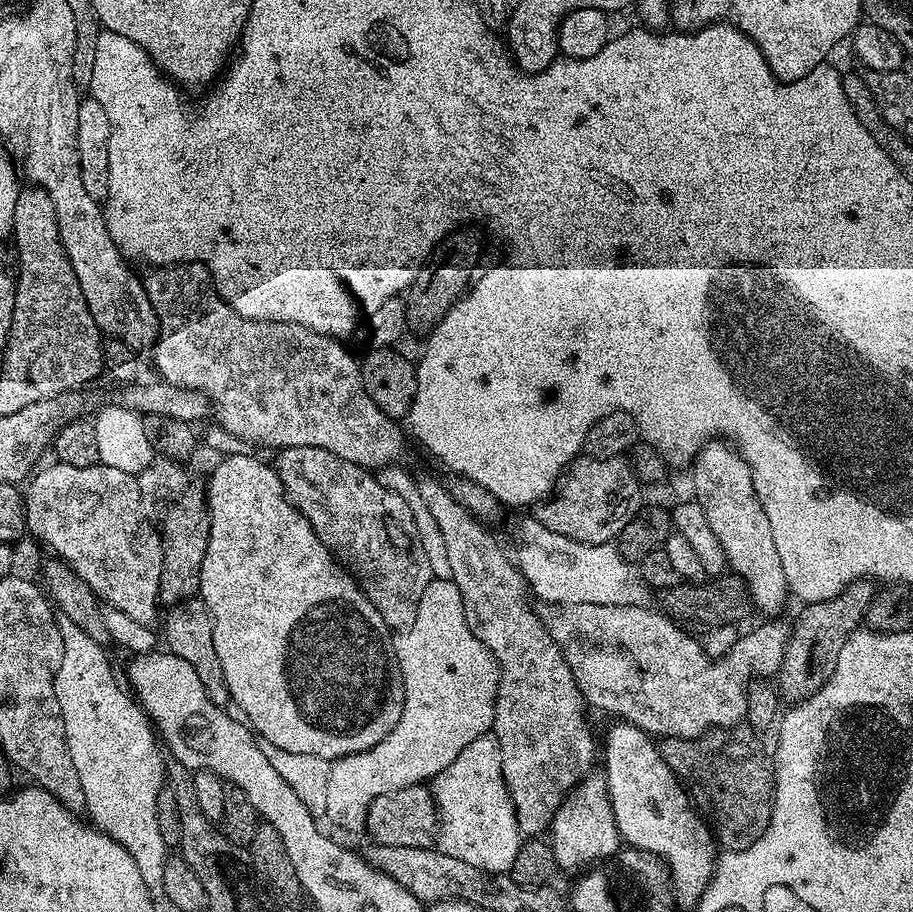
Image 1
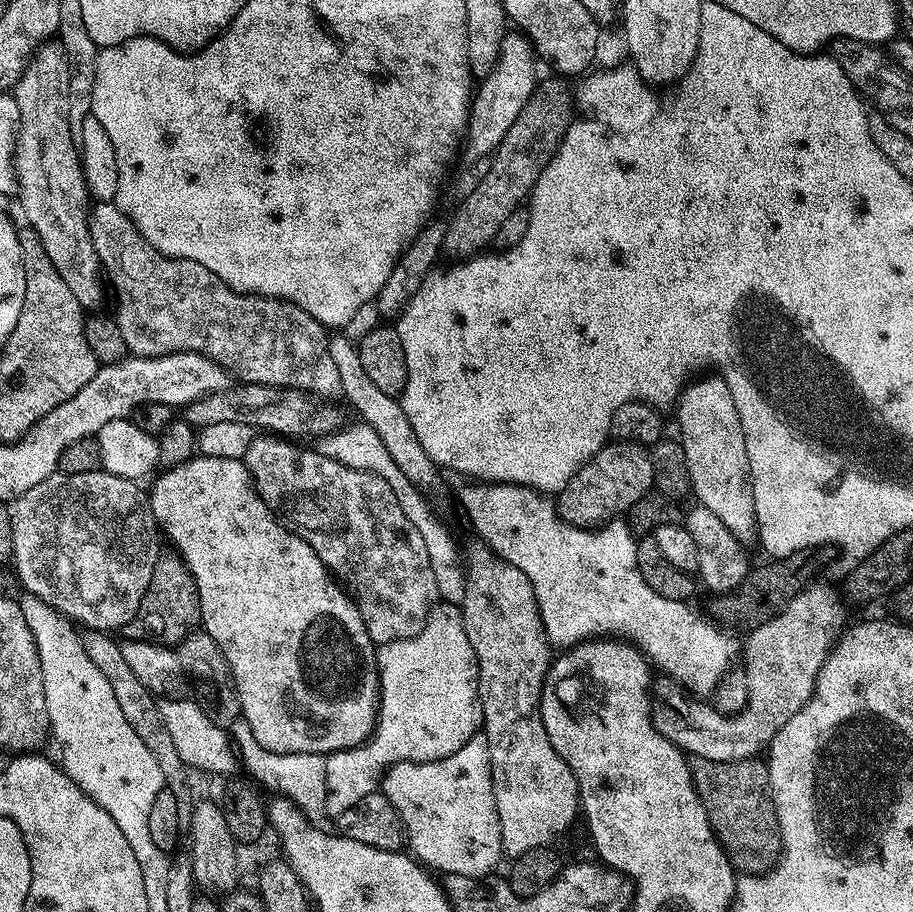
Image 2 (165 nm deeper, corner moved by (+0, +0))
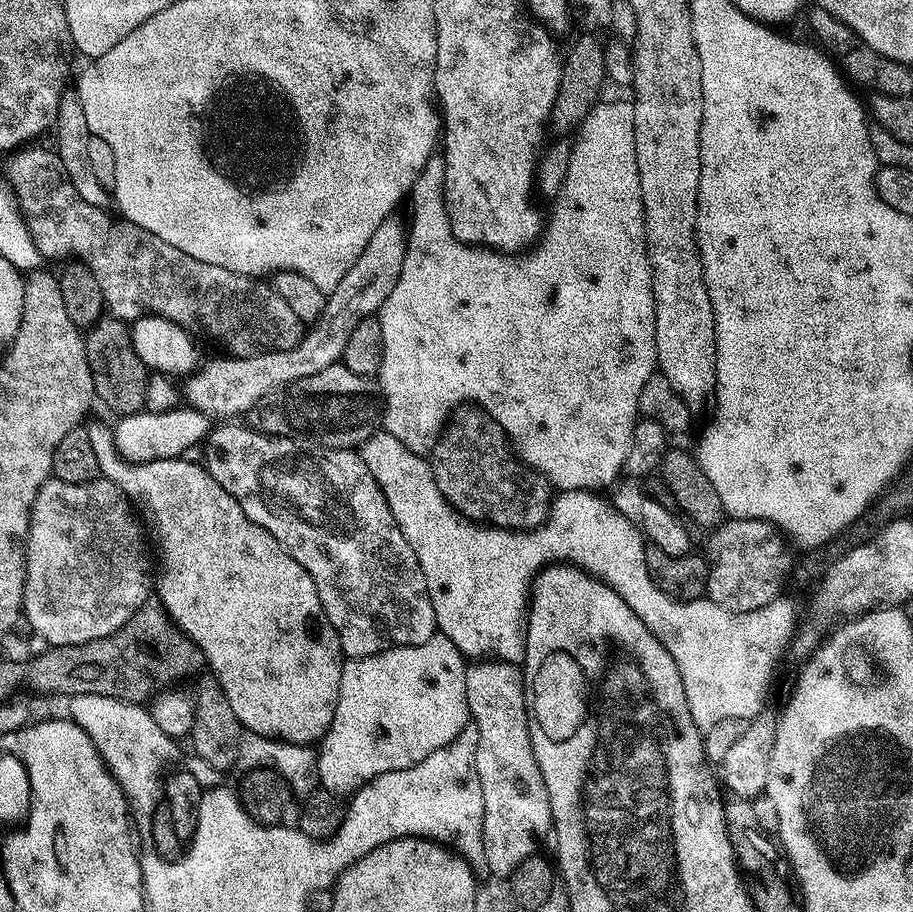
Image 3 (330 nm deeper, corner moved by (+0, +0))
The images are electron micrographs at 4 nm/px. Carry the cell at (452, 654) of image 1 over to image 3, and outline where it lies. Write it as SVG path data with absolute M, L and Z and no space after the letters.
M437 634L418 646L391 648L370 658L345 659L334 718L318 744L319 787L336 798L351 797L363 784L378 778L378 774L406 770L422 762L422 758L430 758L434 750L450 746L468 723L466 657L450 638Z

